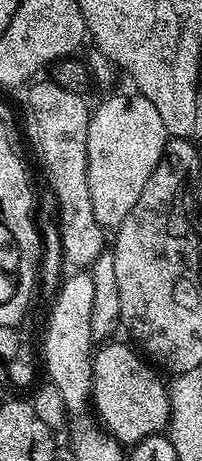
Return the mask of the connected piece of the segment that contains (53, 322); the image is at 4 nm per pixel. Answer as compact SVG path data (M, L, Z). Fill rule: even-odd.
M79 270L59 288L51 317L47 320L47 333L41 344L41 364L47 367L46 379L61 390L68 413L88 411L91 404L91 379L93 367L93 337L91 319L93 318L93 278L90 271Z

